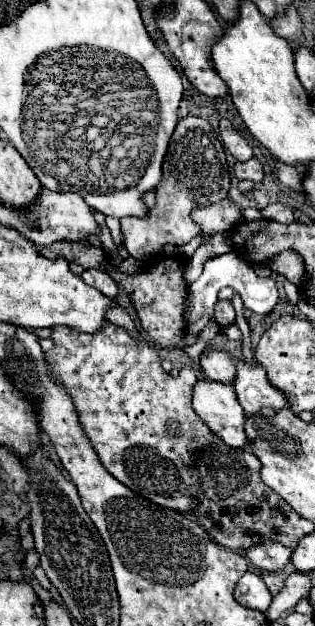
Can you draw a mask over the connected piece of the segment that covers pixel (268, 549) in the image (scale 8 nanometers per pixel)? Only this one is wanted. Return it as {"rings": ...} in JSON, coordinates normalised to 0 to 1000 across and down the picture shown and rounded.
{"rings":[[[838,861],[832,867],[794,874],[775,880],[775,887],[819,906],[838,912],[889,912],[908,906],[908,899],[921,896],[927,877],[902,874],[883,864],[863,861]]]}

